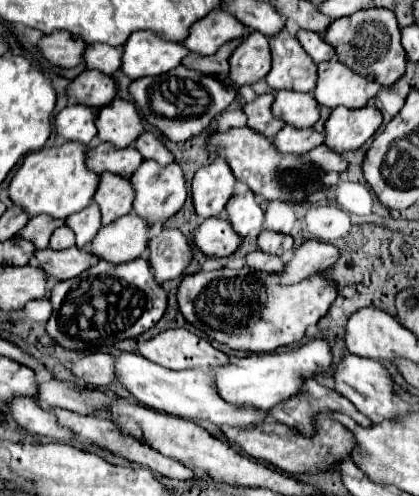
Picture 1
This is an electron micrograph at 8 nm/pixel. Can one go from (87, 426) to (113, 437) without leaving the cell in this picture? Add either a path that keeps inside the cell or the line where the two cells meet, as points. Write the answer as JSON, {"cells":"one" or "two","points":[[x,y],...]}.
{"cells":"one","points":[[100,435]]}

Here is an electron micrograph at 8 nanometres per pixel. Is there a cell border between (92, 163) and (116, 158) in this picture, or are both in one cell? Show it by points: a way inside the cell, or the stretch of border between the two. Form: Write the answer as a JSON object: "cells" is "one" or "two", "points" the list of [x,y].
{"cells":"one","points":[[104,157]]}

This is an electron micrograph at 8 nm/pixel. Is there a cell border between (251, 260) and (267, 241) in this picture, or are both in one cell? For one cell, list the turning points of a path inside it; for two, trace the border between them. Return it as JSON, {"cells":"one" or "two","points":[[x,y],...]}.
{"cells":"two","points":[[258,250],[263,253],[271,254],[272,256],[279,256],[280,258],[285,259]]}

